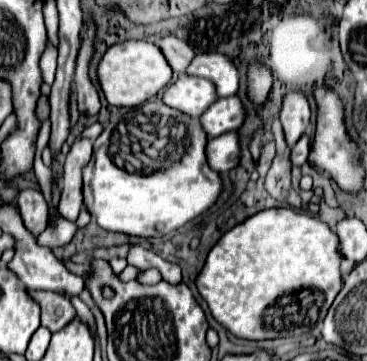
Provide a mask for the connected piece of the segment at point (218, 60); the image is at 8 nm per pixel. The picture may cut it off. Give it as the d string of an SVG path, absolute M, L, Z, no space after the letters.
M196 54L186 68L188 76L200 76L214 84L216 96L226 98L238 92L238 70L224 54Z

